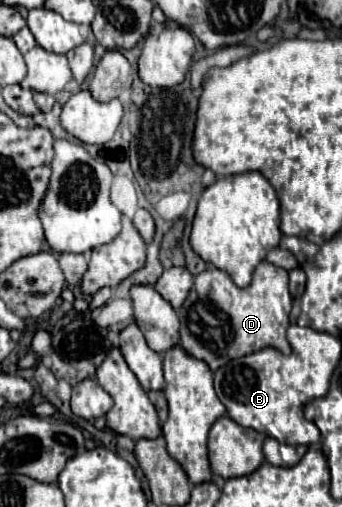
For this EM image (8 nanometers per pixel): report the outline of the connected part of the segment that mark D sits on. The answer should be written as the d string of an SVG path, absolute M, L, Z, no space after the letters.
M262 261L246 289L236 287L228 273L220 269L206 269L196 275L194 289L178 309L180 345L186 349L186 353L190 353L190 357L206 361L212 373L228 361L260 351L264 347L274 347L284 355L290 355L290 345L286 341L290 309L292 297L288 291L286 269Z

